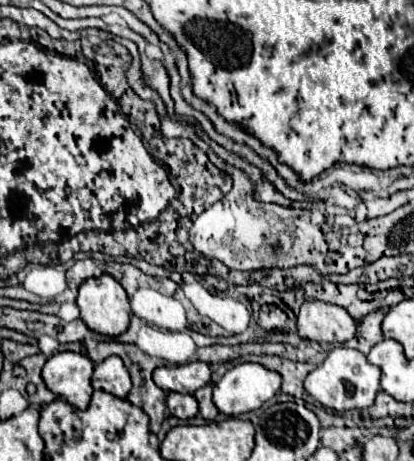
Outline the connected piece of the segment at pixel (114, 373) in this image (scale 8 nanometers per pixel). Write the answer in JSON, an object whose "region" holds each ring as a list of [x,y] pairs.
{"region":[[[110,356],[104,362],[96,364],[94,374],[92,374],[92,386],[96,390],[110,392],[118,398],[128,396],[128,392],[132,388],[132,380],[130,380],[128,368],[124,368],[124,362],[120,360],[120,356]]]}

